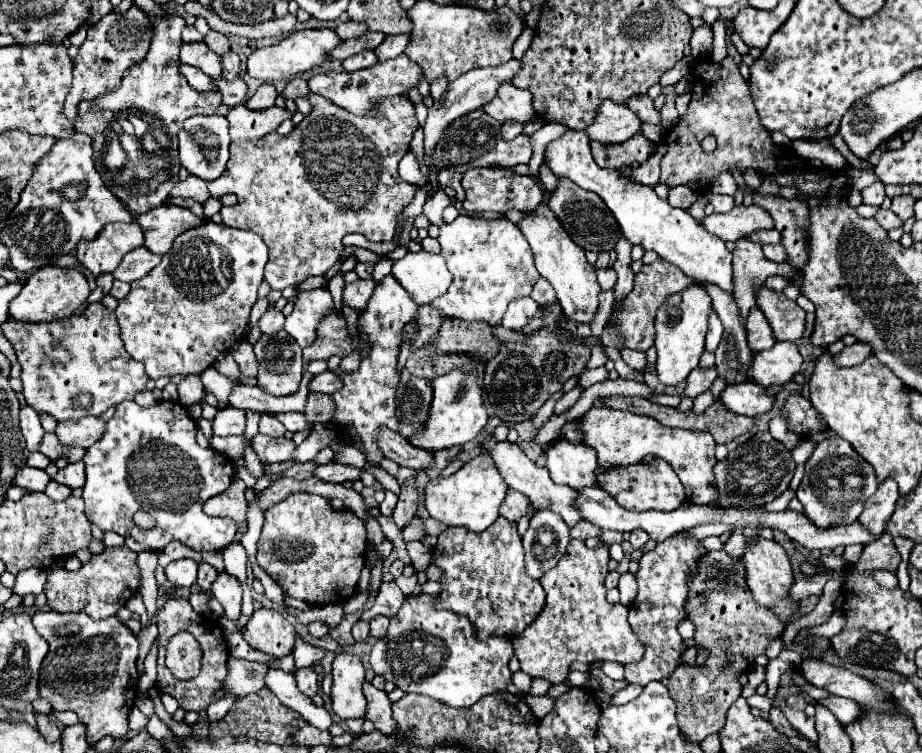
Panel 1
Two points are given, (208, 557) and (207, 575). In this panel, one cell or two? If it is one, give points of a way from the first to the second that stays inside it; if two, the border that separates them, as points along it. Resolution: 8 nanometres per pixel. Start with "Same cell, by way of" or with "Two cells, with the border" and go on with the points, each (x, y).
Two cells, with the border (204, 563), (209, 563), (209, 565), (215, 567), (215, 569), (217, 569), (219, 573)

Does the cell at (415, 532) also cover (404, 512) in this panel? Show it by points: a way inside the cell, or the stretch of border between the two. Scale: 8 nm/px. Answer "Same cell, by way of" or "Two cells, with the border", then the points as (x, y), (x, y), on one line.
Two cells, with the border (402, 530), (404, 530), (415, 519), (416, 516)

